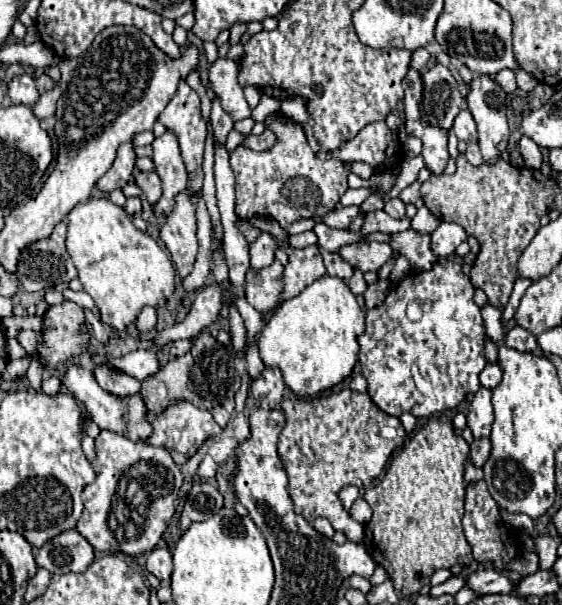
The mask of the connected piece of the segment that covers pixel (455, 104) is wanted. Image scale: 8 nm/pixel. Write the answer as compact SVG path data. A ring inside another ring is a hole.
M437 64L423 74L423 100L421 100L421 120L447 132L453 126L453 118L465 108L463 98L457 88L457 80L451 72Z

